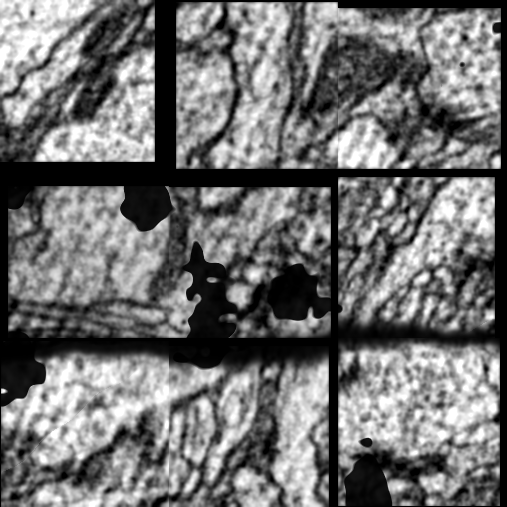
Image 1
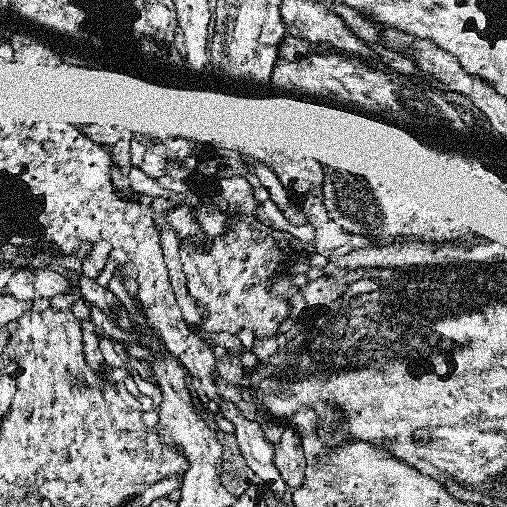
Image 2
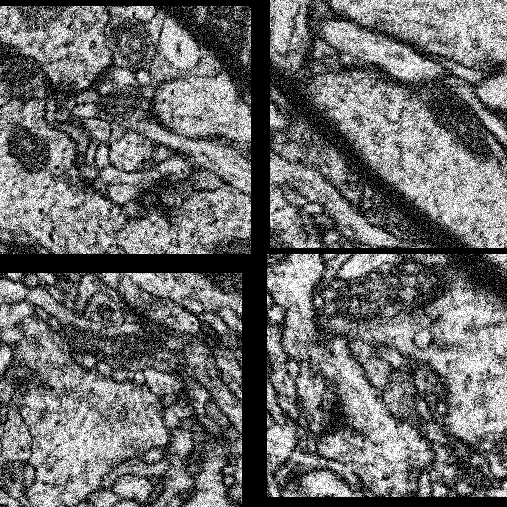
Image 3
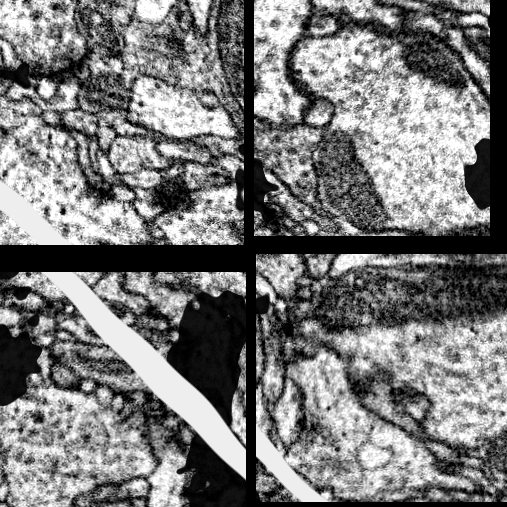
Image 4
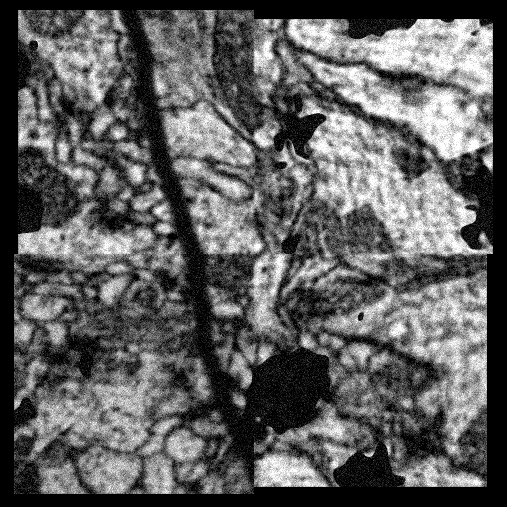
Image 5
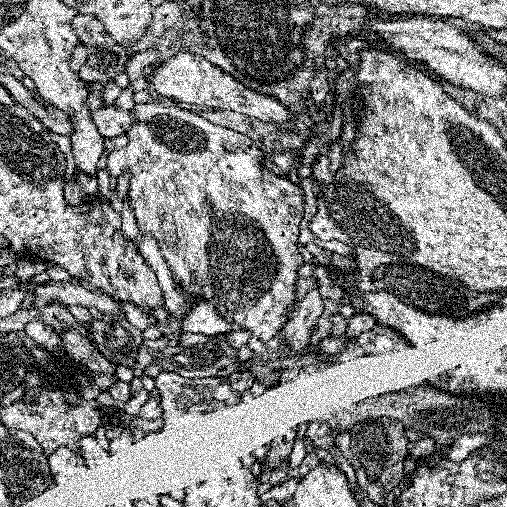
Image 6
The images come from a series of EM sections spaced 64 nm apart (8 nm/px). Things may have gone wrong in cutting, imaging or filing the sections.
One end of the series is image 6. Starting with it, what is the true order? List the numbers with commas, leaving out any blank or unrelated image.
6, 5, 3, 4, 2, 1

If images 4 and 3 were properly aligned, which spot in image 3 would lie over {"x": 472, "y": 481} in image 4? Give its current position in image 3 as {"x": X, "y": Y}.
{"x": 473, "y": 483}

